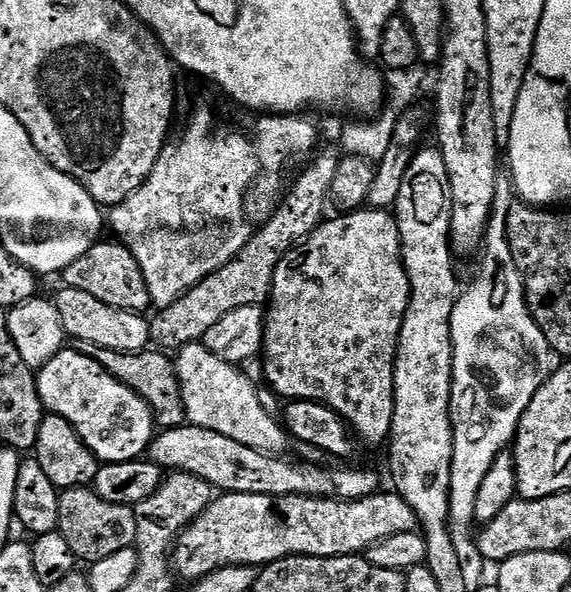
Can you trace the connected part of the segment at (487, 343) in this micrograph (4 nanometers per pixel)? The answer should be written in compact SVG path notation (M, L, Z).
M500 190L500 191L496 192L496 194L495 194L495 207L494 207L492 214L491 214L491 223L488 224L488 226L487 226L487 234L486 234L486 237L485 237L485 239L481 245L481 255L483 254L483 265L480 266L479 273L477 273L476 276L473 277L472 280L468 282L468 284L466 281L465 287L462 289L462 291L460 291L459 300L455 304L455 309L453 310L453 318L451 319L451 341L453 341L455 344L455 357L453 358L453 384L454 384L454 389L453 389L453 399L451 401L451 425L453 426L453 474L451 475L451 519L452 519L452 521L458 522L458 523L460 520L460 522L463 524L467 524L469 522L472 523L472 521L475 520L475 507L477 506L477 494L478 494L478 491L481 490L481 484L483 481L485 481L485 476L488 474L490 467L493 466L494 460L499 455L506 453L508 451L509 445L515 439L515 433L519 431L519 423L521 422L521 418L525 414L525 410L529 406L529 402L533 402L533 394L537 394L537 390L541 387L541 385L543 385L545 377L548 375L548 373L550 373L552 371L552 368L553 368L553 363L551 364L551 360L550 360L550 358L552 359L552 357L550 355L548 355L549 345L548 345L547 341L542 339L542 338L536 339L537 340L537 342L535 344L536 356L534 356L534 354L531 353L530 346L527 345L526 338L523 337L522 324L530 325L532 323L532 319L531 319L531 311L529 311L527 308L527 295L523 293L523 275L519 273L519 271L517 270L517 266L513 262L513 254L509 250L509 242L507 241L507 210L508 210L508 207L512 203L512 200L513 200L512 193L510 191L508 191L508 192L509 193L507 193L506 190Z

